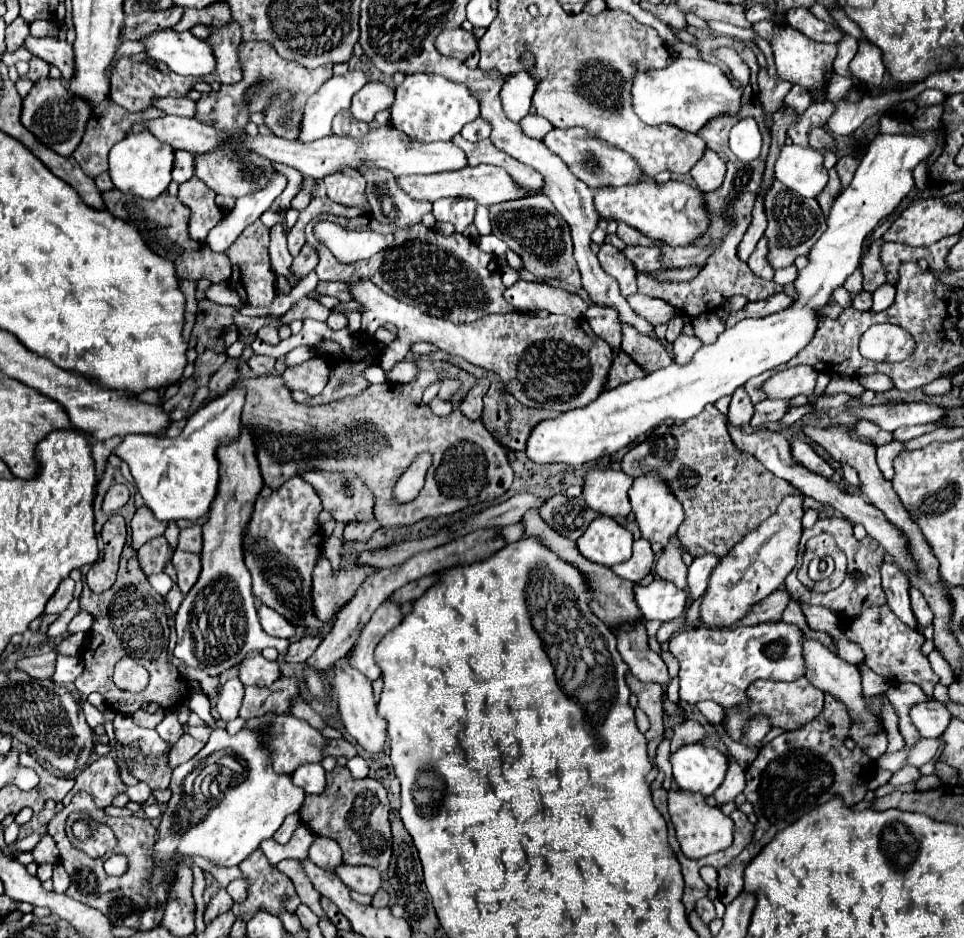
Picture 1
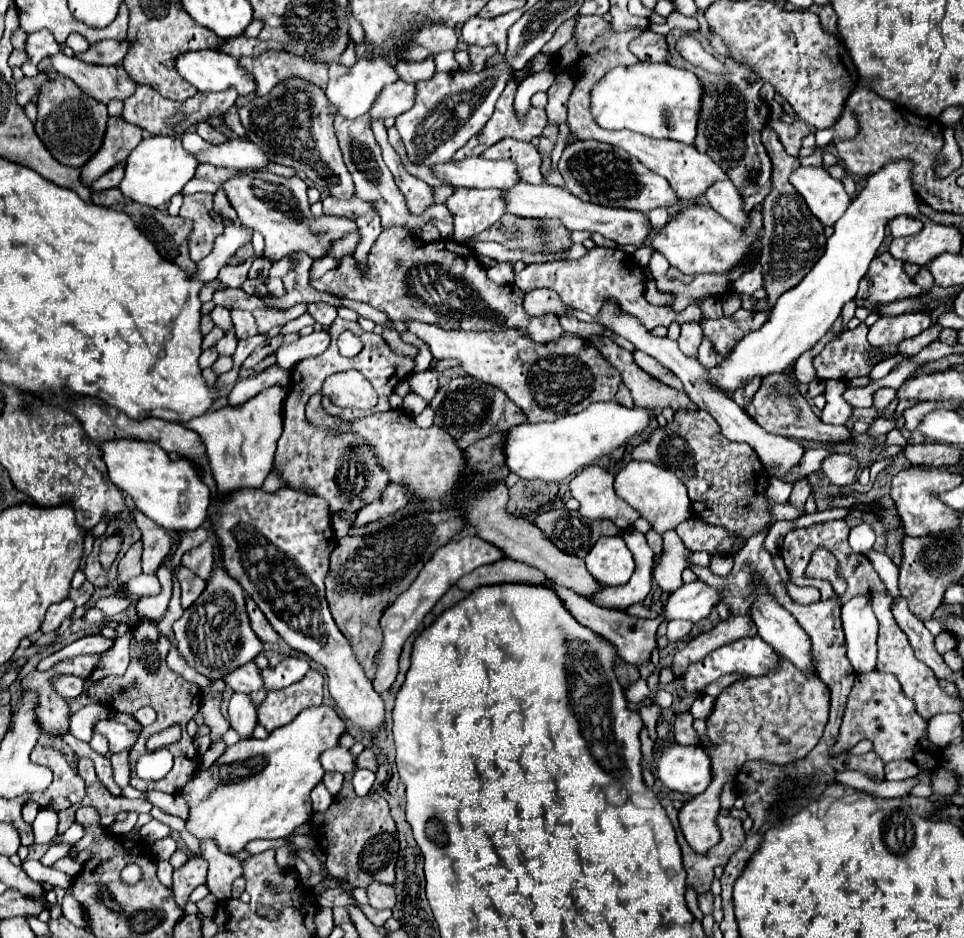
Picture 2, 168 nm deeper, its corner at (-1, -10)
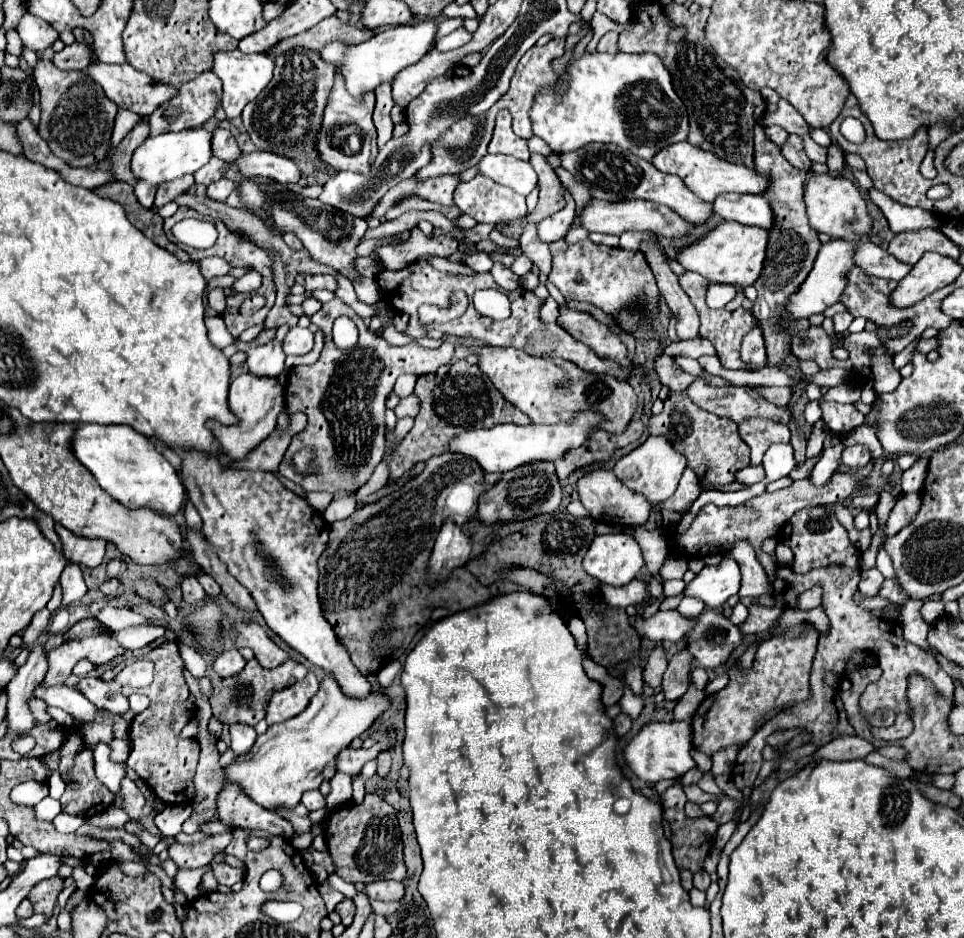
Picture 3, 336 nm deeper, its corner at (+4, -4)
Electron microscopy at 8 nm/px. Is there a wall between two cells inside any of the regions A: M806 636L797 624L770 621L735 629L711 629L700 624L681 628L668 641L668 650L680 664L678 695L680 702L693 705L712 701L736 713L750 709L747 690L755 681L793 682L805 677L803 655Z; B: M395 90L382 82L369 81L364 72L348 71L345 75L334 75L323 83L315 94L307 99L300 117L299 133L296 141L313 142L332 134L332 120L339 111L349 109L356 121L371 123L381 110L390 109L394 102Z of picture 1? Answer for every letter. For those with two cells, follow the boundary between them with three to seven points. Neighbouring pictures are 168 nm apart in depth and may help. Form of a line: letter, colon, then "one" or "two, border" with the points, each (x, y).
A: one
B: two, border (368, 83), (351, 99), (349, 108)

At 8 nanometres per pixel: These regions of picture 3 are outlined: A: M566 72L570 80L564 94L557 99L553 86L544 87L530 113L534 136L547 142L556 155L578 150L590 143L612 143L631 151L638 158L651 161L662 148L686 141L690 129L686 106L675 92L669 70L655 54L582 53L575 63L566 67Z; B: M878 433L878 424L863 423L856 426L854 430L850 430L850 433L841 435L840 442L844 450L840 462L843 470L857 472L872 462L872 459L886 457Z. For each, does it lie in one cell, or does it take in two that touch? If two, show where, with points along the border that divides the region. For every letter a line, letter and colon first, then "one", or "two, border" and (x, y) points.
A: one
B: two, border (844, 447), (862, 444), (869, 451), (872, 458)

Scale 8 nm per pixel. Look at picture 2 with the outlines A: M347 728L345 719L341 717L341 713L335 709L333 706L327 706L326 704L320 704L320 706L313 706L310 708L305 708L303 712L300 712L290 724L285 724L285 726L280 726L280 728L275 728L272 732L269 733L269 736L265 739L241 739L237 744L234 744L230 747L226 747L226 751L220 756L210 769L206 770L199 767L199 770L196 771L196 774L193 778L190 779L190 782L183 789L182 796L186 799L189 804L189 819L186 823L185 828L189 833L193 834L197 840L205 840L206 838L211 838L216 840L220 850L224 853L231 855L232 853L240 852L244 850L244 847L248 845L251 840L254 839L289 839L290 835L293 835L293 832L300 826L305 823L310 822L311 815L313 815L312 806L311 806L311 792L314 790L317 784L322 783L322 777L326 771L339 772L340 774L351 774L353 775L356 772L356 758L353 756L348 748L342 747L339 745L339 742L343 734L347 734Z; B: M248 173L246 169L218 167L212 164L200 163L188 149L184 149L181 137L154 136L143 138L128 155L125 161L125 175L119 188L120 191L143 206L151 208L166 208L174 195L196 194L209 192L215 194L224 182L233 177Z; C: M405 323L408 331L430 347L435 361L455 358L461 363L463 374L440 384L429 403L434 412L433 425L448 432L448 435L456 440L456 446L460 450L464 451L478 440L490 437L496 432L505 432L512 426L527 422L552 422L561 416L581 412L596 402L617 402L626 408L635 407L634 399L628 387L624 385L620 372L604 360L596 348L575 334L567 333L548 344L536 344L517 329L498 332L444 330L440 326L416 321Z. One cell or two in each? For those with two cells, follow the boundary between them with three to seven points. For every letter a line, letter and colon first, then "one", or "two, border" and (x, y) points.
A: two, border (339, 745), (329, 747), (319, 757), (319, 761), (327, 770)
B: two, border (201, 163), (196, 168), (191, 179), (183, 186), (181, 193)
C: two, border (463, 374), (472, 375), (484, 382), (495, 385), (523, 413), (527, 421)

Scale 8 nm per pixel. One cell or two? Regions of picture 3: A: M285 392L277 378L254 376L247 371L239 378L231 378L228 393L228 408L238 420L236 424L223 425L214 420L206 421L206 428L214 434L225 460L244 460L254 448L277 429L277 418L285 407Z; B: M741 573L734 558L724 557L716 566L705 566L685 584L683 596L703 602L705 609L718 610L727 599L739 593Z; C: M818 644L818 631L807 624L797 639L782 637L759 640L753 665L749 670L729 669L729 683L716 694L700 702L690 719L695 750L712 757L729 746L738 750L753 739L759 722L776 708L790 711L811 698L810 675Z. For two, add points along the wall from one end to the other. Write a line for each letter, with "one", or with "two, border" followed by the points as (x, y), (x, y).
A: one
B: one
C: one

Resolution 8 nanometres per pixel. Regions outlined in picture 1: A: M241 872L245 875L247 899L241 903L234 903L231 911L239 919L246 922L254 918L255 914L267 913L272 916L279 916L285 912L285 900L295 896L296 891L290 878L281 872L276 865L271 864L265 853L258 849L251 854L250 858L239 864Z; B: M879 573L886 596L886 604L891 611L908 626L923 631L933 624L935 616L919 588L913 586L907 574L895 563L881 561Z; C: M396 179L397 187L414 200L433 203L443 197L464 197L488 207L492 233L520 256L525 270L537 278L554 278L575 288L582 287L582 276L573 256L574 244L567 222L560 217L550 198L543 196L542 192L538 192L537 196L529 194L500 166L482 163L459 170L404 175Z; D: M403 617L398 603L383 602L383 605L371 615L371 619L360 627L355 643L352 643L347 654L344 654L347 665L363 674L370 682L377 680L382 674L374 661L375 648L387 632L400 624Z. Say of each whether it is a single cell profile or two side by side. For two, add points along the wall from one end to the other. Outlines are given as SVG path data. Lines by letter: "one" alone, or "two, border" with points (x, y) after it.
A: one
B: two, border (911, 584), (908, 589), (909, 604), (911, 613), (919, 627)
C: two, border (528, 193), (523, 197), (492, 203), (488, 207)
D: one

